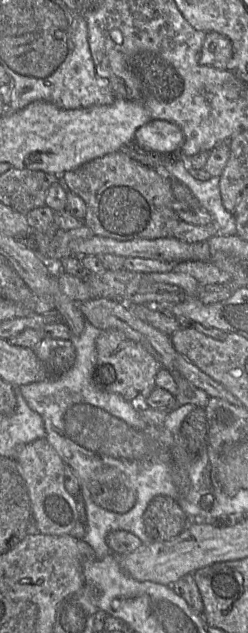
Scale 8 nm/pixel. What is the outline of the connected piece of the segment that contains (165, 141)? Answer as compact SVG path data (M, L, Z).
M151 120L142 125L134 138L141 147L160 154L180 154L184 142L181 128L165 120Z

